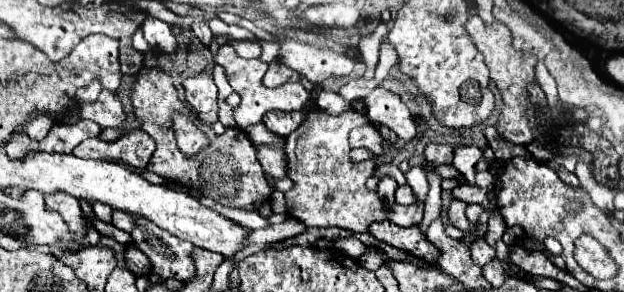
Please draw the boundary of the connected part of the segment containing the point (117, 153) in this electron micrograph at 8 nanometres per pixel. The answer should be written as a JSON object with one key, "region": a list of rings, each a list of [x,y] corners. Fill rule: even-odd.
{"region":[[[134,129],[112,142],[100,141],[99,138],[86,139],[76,149],[82,159],[122,161],[130,169],[140,171],[148,165],[156,143],[148,137],[148,133]]]}

